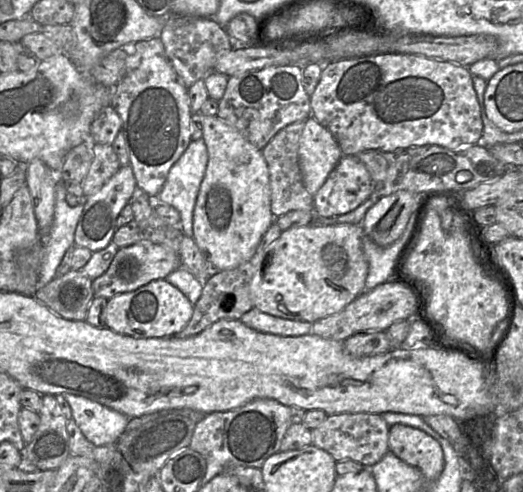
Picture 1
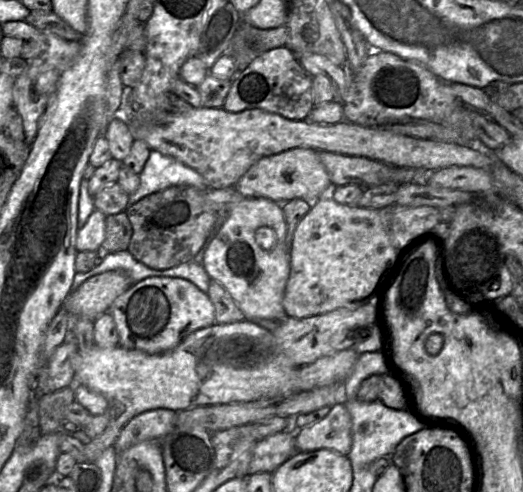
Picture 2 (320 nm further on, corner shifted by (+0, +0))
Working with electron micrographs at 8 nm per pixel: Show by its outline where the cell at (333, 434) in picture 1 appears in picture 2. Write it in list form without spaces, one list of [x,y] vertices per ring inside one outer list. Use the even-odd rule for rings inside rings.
[[[345,404],[331,406],[329,413],[319,422],[295,431],[295,451],[311,452],[330,449],[348,456],[352,447],[352,419]]]

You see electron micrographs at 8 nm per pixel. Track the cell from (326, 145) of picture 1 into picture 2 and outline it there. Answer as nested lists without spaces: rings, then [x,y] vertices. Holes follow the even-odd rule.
[[[293,148],[261,158],[247,170],[234,187],[244,197],[265,197],[280,204],[293,199],[303,199],[312,203],[329,194],[332,182],[318,157],[317,150]]]

